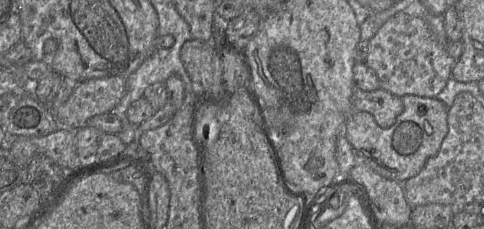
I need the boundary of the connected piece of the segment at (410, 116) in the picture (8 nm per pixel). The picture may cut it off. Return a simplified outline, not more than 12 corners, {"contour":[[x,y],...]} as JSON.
{"contour":[[405,95],[383,129],[370,113],[346,121],[359,161],[404,183],[438,154],[448,108]]}

